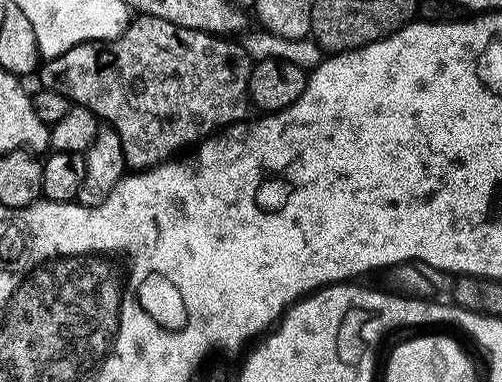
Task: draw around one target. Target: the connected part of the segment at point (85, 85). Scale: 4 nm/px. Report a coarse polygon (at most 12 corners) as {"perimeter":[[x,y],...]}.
{"perimeter":[[138,16],[46,60],[126,166],[250,120],[244,44]]}

